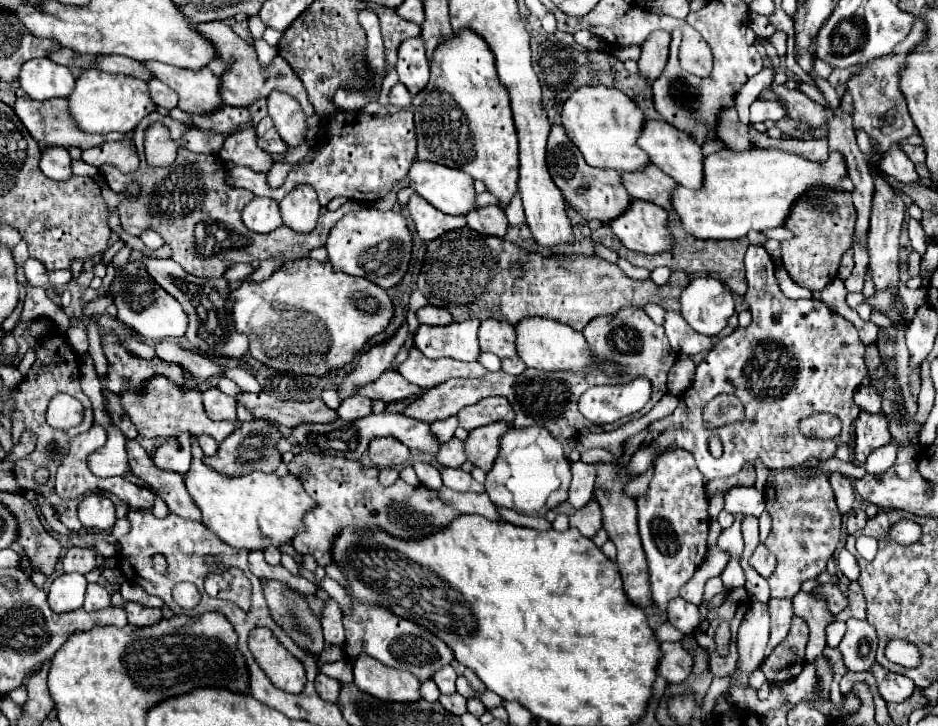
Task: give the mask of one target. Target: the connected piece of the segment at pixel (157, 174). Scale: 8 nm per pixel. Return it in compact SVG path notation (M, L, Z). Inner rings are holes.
M153 111L143 118L134 130L135 145L141 157L139 169L135 173L121 173L113 165L101 165L99 171L105 177L107 185L117 191L125 193L127 185L137 183L139 195L135 199L127 197L119 203L119 221L123 231L129 235L139 237L143 231L155 231L163 237L163 241L171 247L171 259L177 261L187 273L197 277L221 277L223 271L233 263L251 263L253 259L267 259L271 255L283 255L285 261L301 259L311 249L325 245L325 233L349 211L359 211L363 205L357 201L347 201L337 211L327 211L319 217L317 227L309 233L297 233L287 225L271 231L271 233L253 233L241 221L243 207L255 197L247 189L237 189L227 183L227 167L219 155L205 155L205 153L191 153L187 147L179 145L177 159L169 167L151 167L145 161L144 126L153 121L161 121L169 127L171 137L179 141L191 125L171 119L169 115L159 115Z

